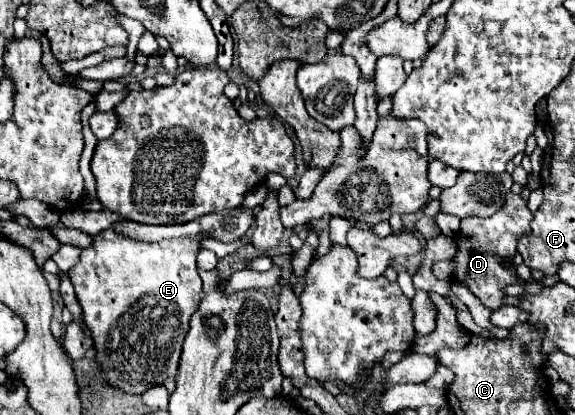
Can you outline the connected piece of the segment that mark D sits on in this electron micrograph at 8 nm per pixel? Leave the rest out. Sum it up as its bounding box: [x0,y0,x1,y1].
[452,192,532,310]

